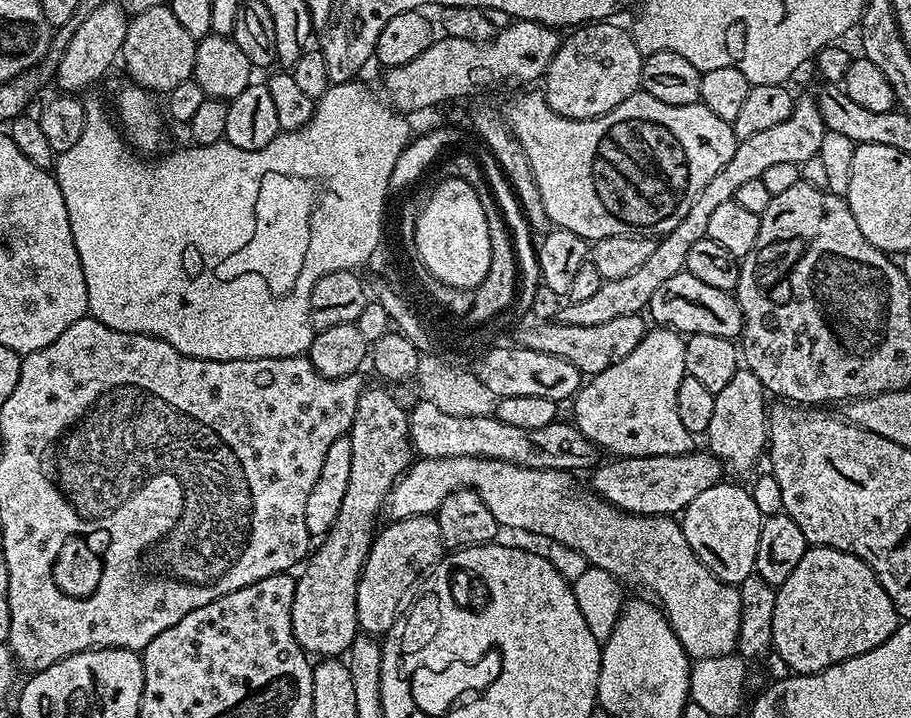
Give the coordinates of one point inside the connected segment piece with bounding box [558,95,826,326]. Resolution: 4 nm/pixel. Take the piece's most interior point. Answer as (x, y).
(800, 137)

